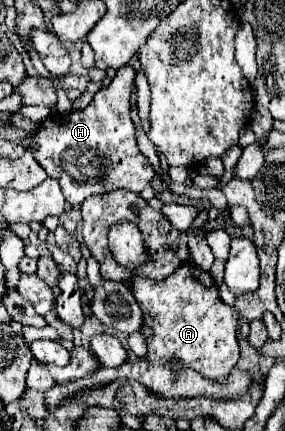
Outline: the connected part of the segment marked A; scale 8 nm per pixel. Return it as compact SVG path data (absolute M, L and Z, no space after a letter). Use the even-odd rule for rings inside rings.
M184 263L162 281L134 277L128 289L142 307L142 325L152 329L146 355L152 365L164 367L170 357L178 357L186 369L194 369L212 381L224 381L228 377L240 357L236 341L238 311L220 301L218 287L210 273L192 263Z

